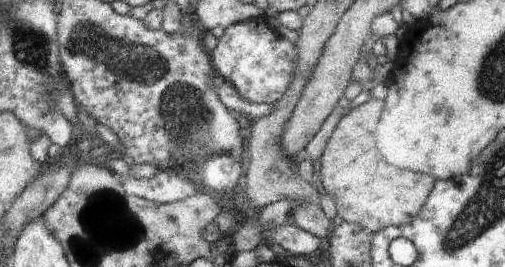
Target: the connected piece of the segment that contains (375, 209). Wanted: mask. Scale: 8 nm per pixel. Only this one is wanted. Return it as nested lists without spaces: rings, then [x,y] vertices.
[[[372,98],[349,110],[332,131],[327,147],[318,159],[320,187],[331,196],[337,210],[337,220],[360,225],[373,233],[386,227],[399,227],[401,224],[412,222],[422,206],[425,206],[433,184],[436,182],[430,175],[394,168],[381,156],[373,131],[379,124],[380,117],[384,115],[384,107],[384,101]]]

